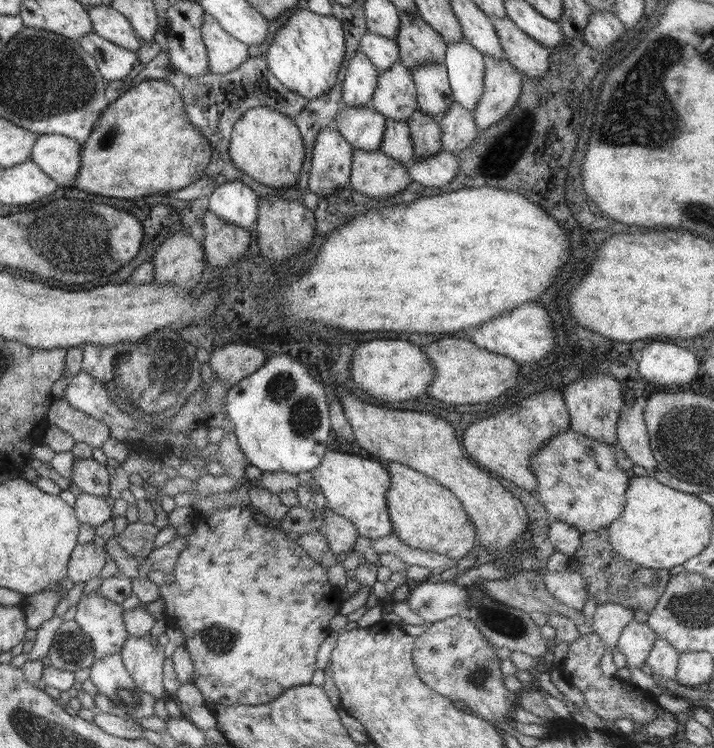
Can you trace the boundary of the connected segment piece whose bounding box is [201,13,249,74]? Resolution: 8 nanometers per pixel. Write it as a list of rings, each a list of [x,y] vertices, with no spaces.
[[[204,14],[201,35],[213,73],[228,74],[248,58],[249,46],[228,34],[211,14]]]

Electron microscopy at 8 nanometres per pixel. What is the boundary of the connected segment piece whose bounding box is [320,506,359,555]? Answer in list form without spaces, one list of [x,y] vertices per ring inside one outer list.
[[[327,506],[324,509],[324,528],[320,531],[326,536],[332,552],[337,555],[352,552],[359,536],[356,526],[350,520]]]

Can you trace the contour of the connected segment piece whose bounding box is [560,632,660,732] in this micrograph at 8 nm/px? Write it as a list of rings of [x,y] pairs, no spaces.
[[[594,632],[581,635],[578,641],[569,645],[564,666],[560,666],[563,676],[584,694],[588,708],[606,722],[610,732],[614,732],[614,720],[618,718],[627,718],[644,725],[653,721],[660,711],[654,696],[630,681],[623,681],[616,676],[607,677],[600,668],[604,652],[606,652],[606,646],[600,635]]]

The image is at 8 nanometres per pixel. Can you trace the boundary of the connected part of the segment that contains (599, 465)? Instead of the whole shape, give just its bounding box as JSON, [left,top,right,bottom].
[529,426,631,532]

